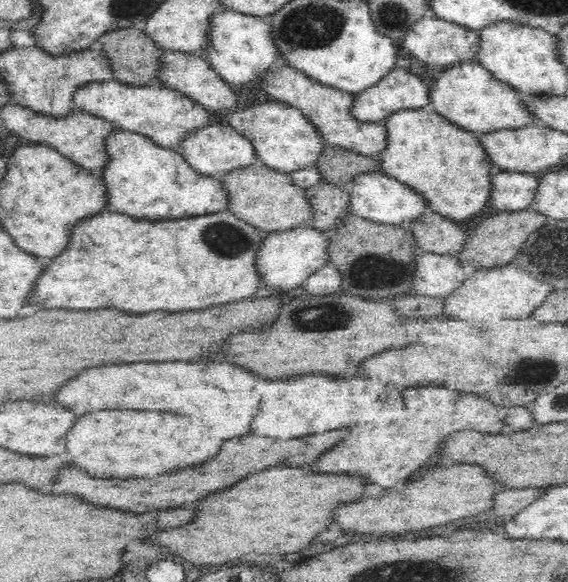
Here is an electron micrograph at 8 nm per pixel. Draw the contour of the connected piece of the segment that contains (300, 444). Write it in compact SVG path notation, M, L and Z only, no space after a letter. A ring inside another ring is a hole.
M346 428L330 430L324 434L304 436L304 438L292 438L292 440L280 440L280 438L262 438L254 434L246 434L240 438L232 438L224 442L222 450L206 464L176 470L172 474L164 474L158 478L130 478L130 480L118 480L118 478L90 478L86 472L82 472L76 464L66 464L60 476L56 478L56 484L52 488L54 494L76 494L84 502L100 504L124 512L144 514L148 510L162 510L162 508L174 508L182 506L184 502L196 502L200 498L206 498L208 494L214 494L220 488L236 484L240 478L246 478L248 474L256 474L270 466L304 466L314 464L320 454L336 446L336 442L342 442L348 436Z

